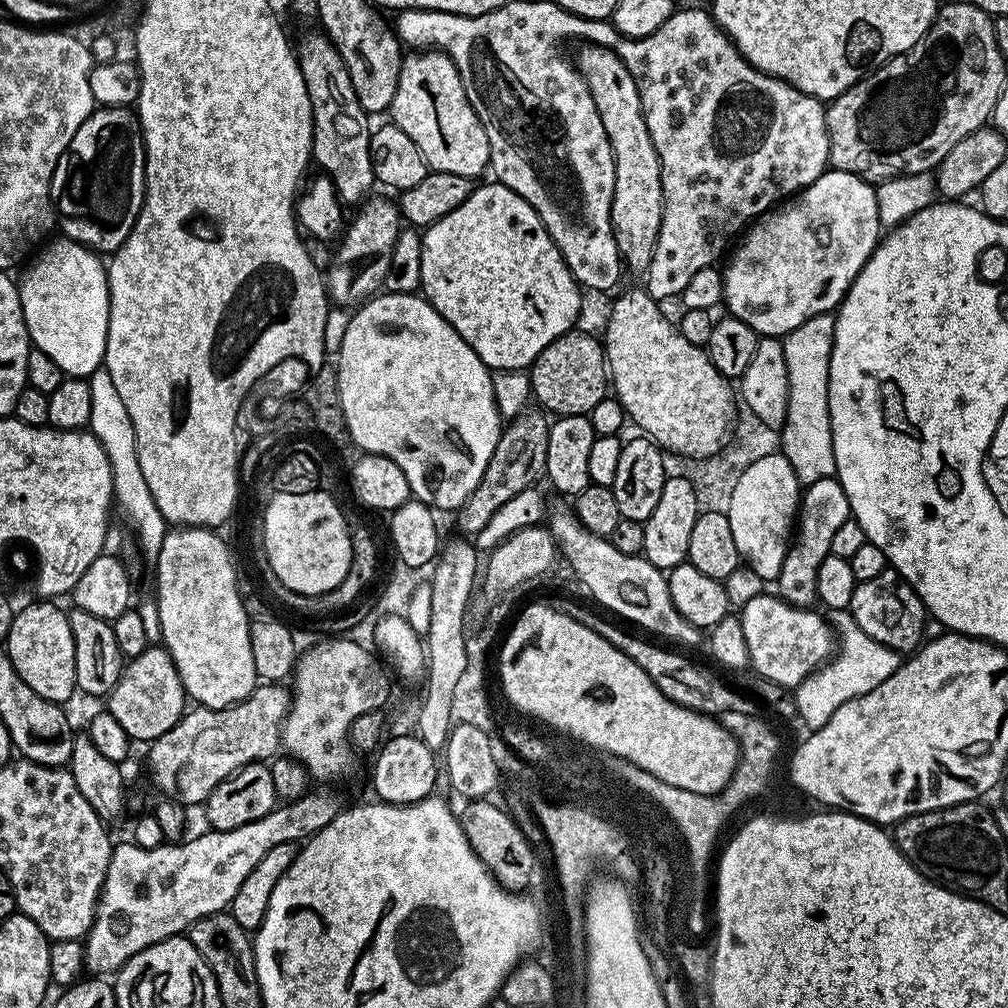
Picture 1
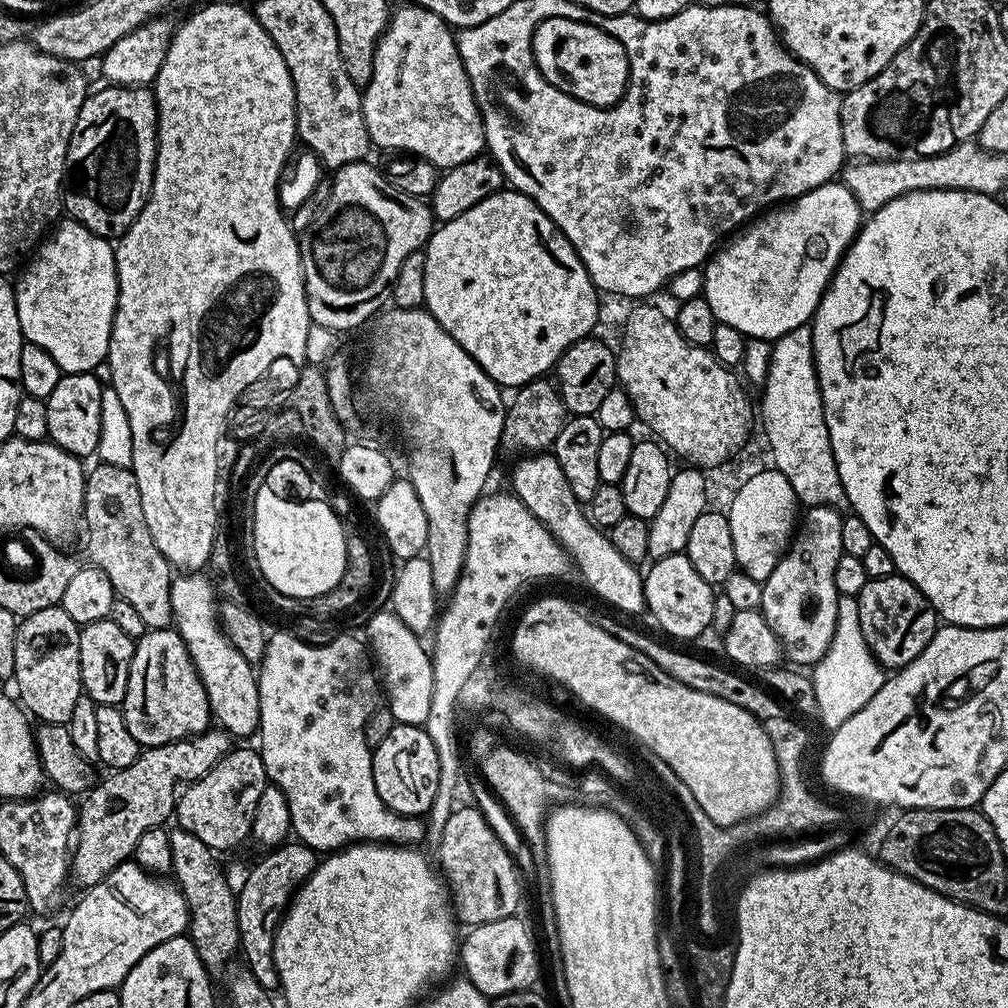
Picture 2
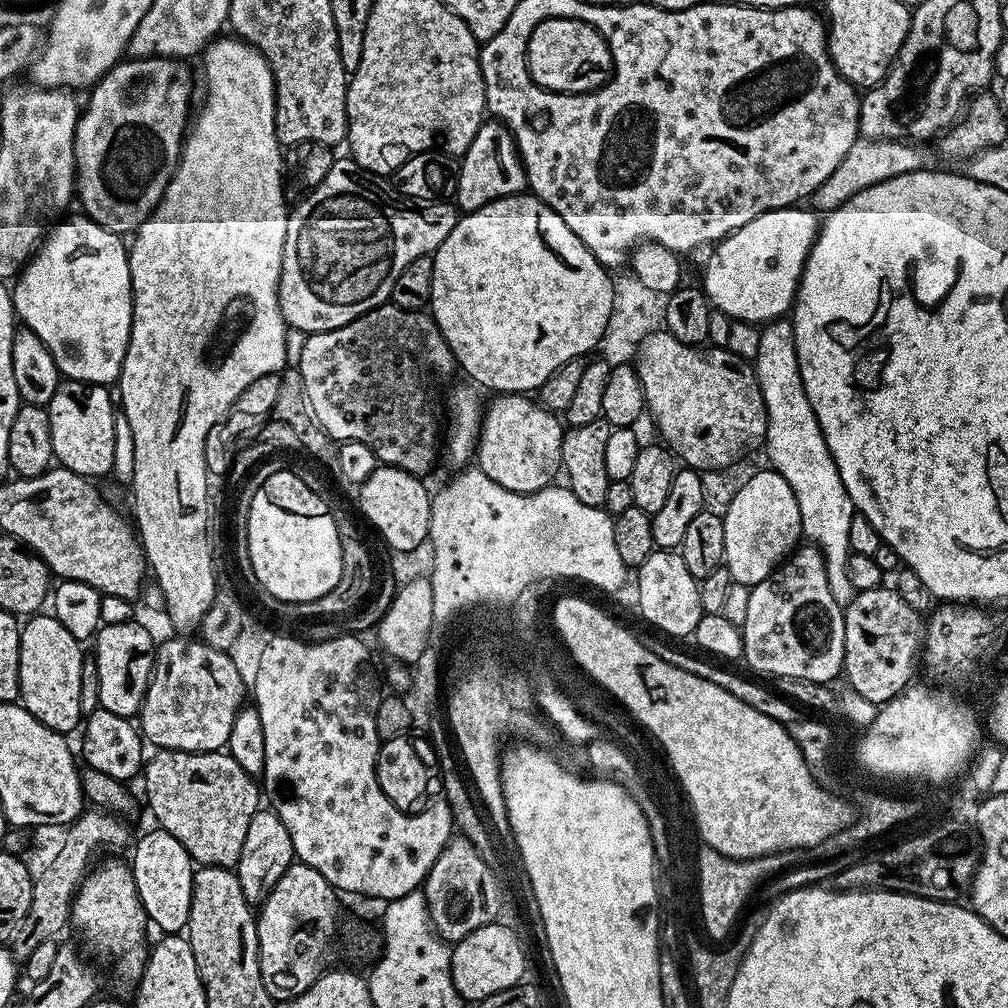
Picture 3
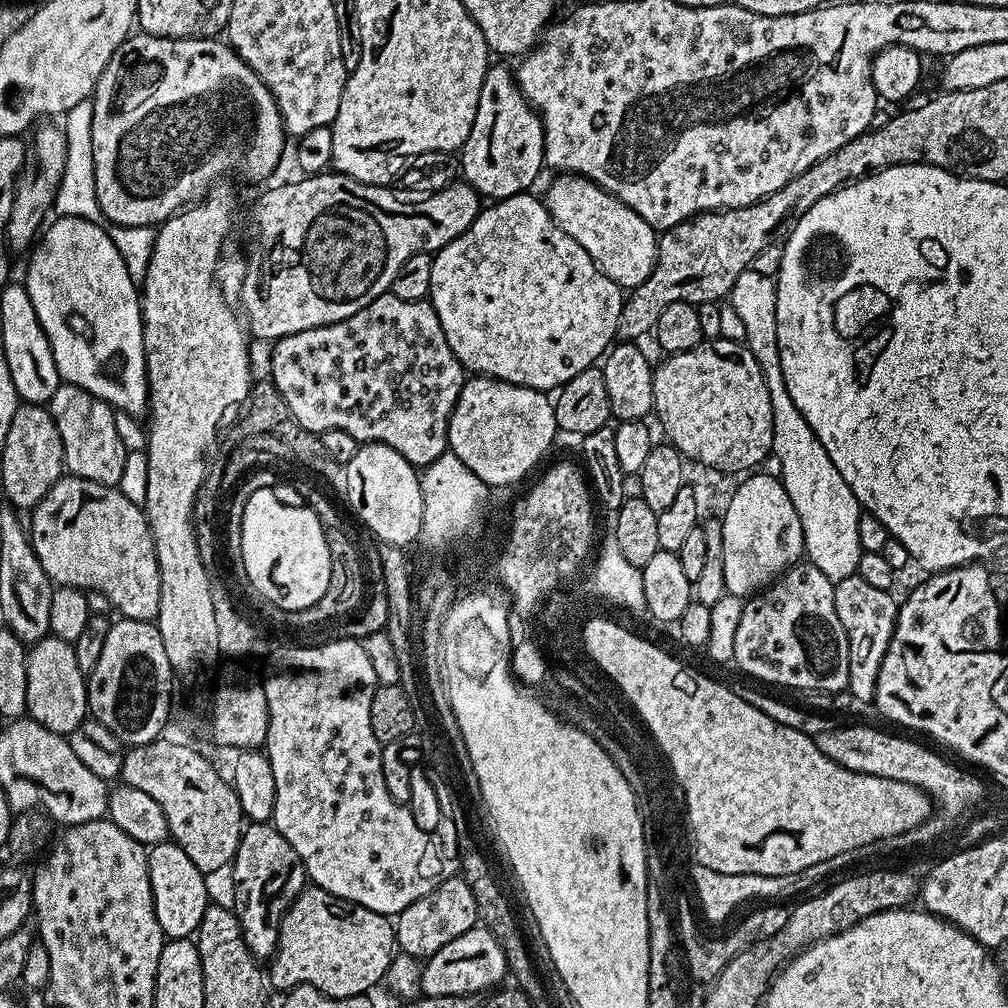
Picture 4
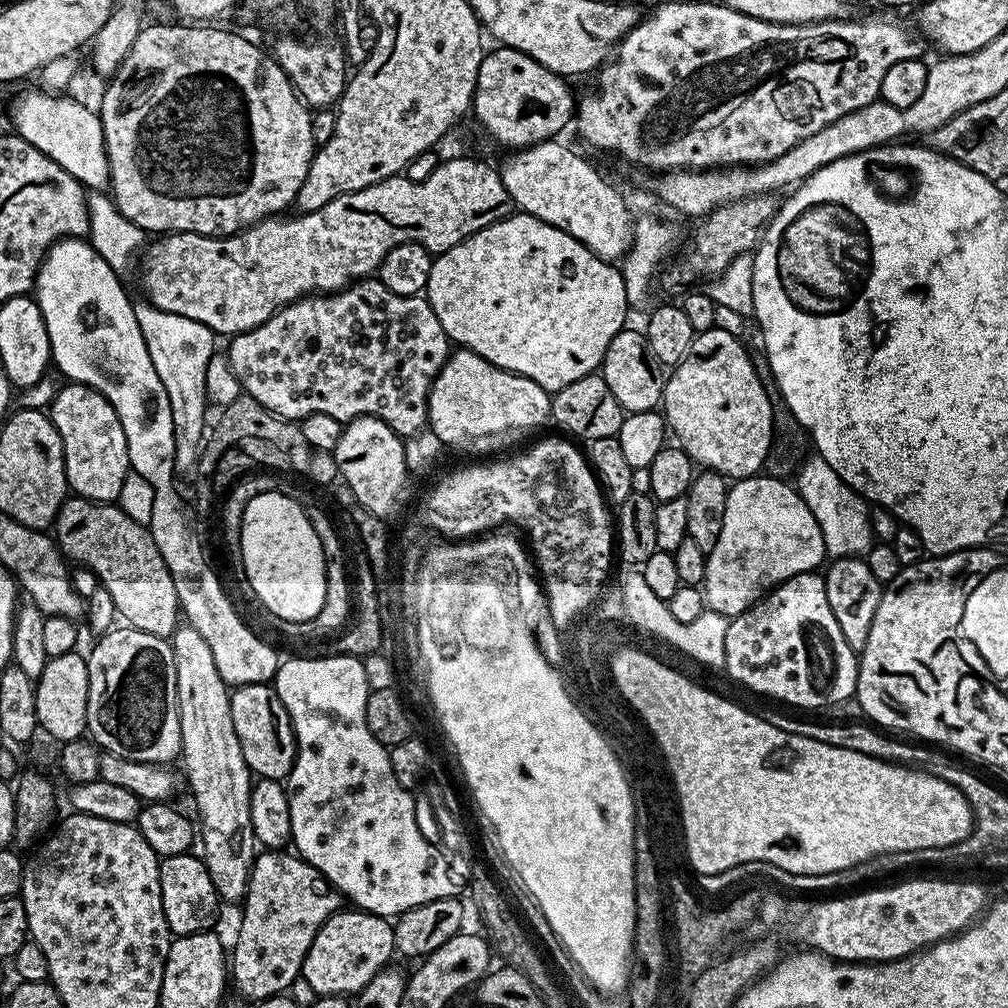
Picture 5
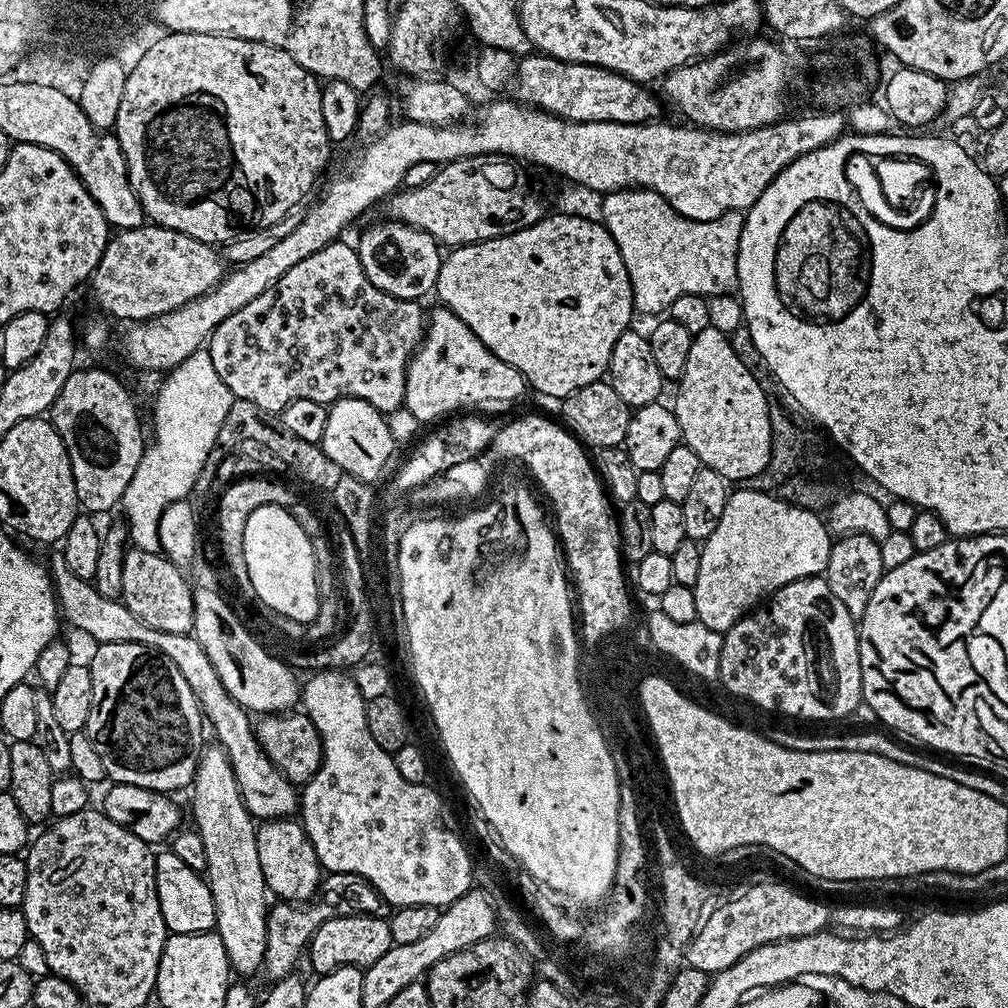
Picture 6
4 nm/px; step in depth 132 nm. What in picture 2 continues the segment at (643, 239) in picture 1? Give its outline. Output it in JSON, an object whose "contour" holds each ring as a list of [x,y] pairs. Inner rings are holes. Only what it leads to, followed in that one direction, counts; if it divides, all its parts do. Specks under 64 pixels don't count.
{"contour":[[[545,22],[534,30],[532,57],[546,82],[575,100],[595,108],[612,108],[624,97],[628,85],[628,55],[618,41],[598,30],[598,26]]]}

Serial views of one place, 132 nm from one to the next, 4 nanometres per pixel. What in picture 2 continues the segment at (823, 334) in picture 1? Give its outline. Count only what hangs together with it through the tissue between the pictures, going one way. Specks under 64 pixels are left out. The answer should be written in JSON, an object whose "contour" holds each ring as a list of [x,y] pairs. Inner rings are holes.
{"contour":[[[803,324],[771,341],[771,345],[770,368],[762,385],[764,397],[760,404],[758,400],[758,416],[764,419],[764,436],[768,439],[766,448],[771,463],[775,471],[782,473],[786,482],[790,482],[801,505],[843,509],[846,497],[842,478],[838,478],[830,434],[826,430],[812,353],[812,329],[808,324]]]}

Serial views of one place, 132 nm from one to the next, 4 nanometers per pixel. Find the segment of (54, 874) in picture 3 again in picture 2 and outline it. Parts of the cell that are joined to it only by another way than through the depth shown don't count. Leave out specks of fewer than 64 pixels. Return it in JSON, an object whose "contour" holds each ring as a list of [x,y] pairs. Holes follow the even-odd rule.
{"contour":[[[212,726],[207,732],[190,736],[187,740],[144,748],[130,766],[113,771],[105,780],[103,777],[78,804],[74,847],[70,852],[71,879],[77,880],[81,889],[87,890],[102,882],[102,878],[106,878],[106,874],[114,871],[119,864],[131,861],[138,838],[173,819],[178,789],[204,779],[204,775],[228,753],[233,744],[229,733],[219,726]]]}

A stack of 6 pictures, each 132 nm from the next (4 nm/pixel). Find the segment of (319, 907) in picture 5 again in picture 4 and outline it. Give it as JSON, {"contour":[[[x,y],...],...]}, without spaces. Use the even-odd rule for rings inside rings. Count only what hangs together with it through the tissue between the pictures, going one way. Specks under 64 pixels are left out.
{"contour":[[[252,822],[240,836],[236,857],[230,865],[231,872],[230,904],[240,923],[242,938],[257,961],[267,961],[276,954],[280,924],[288,913],[288,908],[306,887],[302,858],[298,858],[298,850],[294,850],[294,846],[290,846],[286,838],[282,838],[275,824]]]}

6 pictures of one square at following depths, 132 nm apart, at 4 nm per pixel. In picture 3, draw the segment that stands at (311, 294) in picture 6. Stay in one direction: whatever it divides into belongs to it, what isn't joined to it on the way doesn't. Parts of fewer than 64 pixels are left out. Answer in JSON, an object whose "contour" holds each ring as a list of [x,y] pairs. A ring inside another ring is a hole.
{"contour":[[[391,302],[380,304],[376,308],[371,308],[366,314],[362,314],[357,320],[352,320],[346,326],[326,330],[325,332],[313,332],[303,337],[304,345],[300,348],[300,361],[298,367],[302,374],[302,386],[306,386],[306,398],[312,407],[312,413],[316,415],[316,421],[330,434],[332,439],[337,442],[353,440],[362,442],[374,450],[377,461],[384,466],[395,466],[404,472],[409,472],[412,476],[421,478],[427,477],[427,472],[436,464],[436,447],[441,447],[442,432],[440,436],[440,415],[446,412],[446,404],[440,399],[445,399],[446,389],[453,383],[452,375],[457,375],[458,365],[450,346],[446,342],[444,335],[440,333],[440,327],[432,319],[427,311],[406,310]]]}

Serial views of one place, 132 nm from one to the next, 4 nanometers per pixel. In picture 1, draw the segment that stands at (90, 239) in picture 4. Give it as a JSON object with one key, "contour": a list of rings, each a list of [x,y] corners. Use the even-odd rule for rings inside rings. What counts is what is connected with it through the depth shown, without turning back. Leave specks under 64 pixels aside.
{"contour":[[[60,238],[57,244],[50,244],[23,269],[23,271],[25,270],[24,277],[19,277],[18,280],[22,314],[28,327],[28,338],[35,347],[50,354],[50,358],[54,358],[54,362],[58,362],[58,366],[69,377],[87,378],[104,362],[106,334],[108,333],[108,273],[106,264],[91,248],[83,248],[73,240]]]}

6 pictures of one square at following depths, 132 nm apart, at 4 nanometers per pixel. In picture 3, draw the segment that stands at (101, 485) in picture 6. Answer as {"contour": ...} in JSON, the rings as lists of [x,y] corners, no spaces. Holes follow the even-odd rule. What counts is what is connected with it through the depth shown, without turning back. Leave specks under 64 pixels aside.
{"contour":[[[61,379],[60,385],[54,390],[54,398],[47,404],[50,418],[50,438],[52,439],[52,455],[55,463],[61,468],[68,468],[74,474],[87,478],[104,476],[113,471],[114,438],[116,437],[117,409],[114,407],[114,396],[102,384],[86,384],[83,380]]]}

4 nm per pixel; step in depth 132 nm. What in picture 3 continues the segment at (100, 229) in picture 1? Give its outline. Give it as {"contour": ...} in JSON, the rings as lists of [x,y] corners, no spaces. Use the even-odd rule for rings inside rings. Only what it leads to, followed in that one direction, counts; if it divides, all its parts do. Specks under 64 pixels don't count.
{"contour":[[[146,56],[143,58],[124,58],[100,77],[91,89],[89,104],[82,109],[80,119],[76,122],[76,137],[74,138],[74,154],[76,155],[76,186],[75,195],[78,197],[78,204],[82,207],[83,215],[89,216],[98,226],[106,230],[118,233],[135,233],[143,220],[148,219],[156,211],[158,202],[164,196],[166,186],[170,178],[176,173],[176,167],[180,161],[180,152],[184,149],[184,138],[186,129],[190,124],[190,112],[188,116],[188,103],[192,100],[192,76],[188,73],[187,63],[176,58],[167,56]]]}

